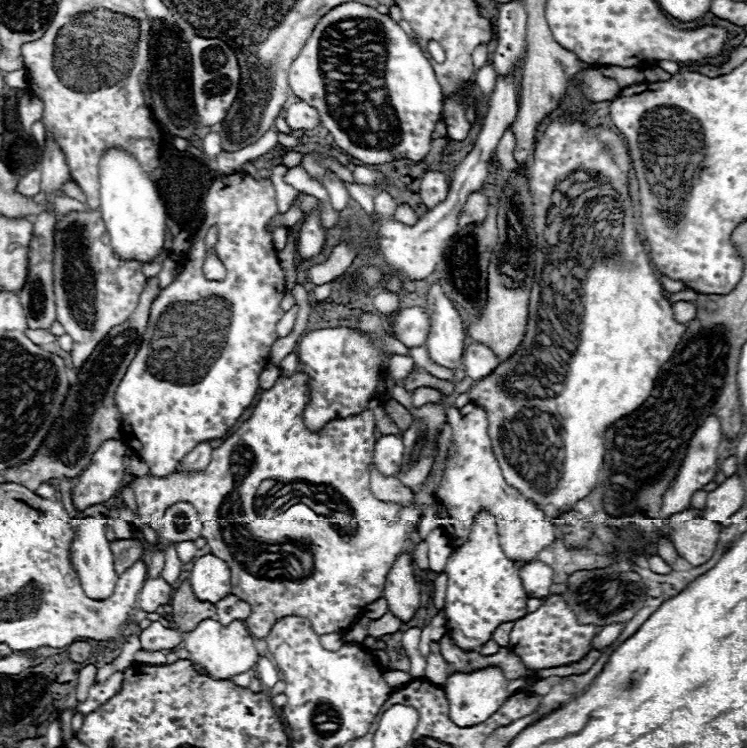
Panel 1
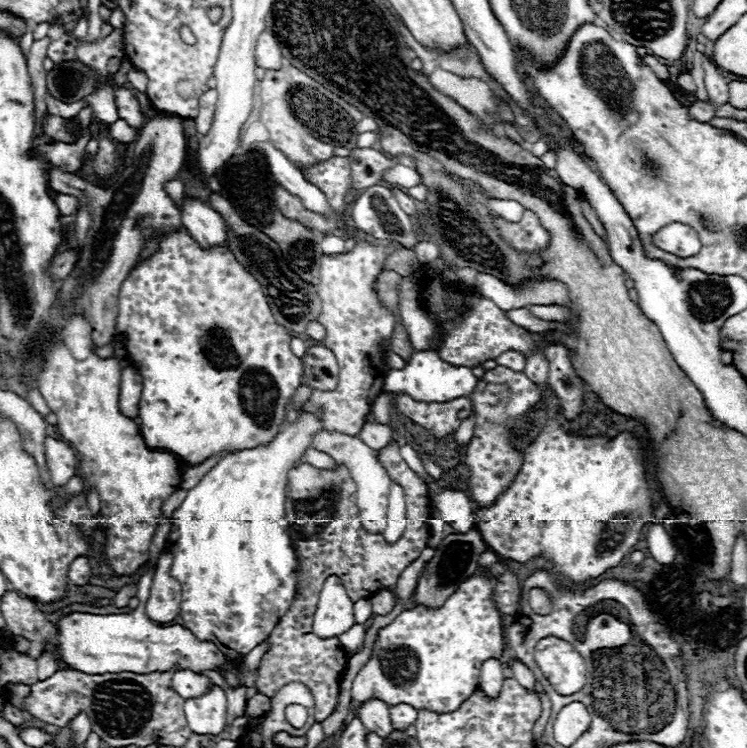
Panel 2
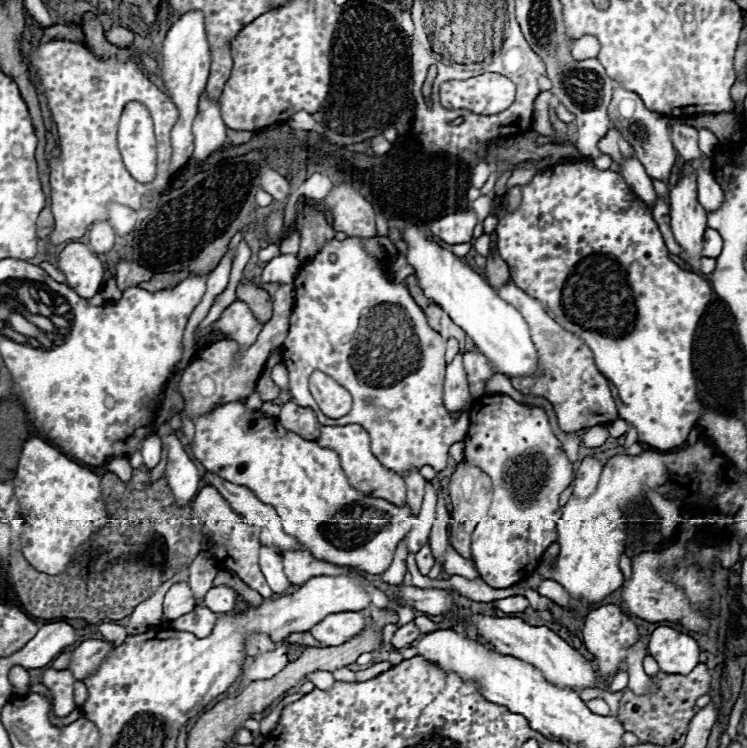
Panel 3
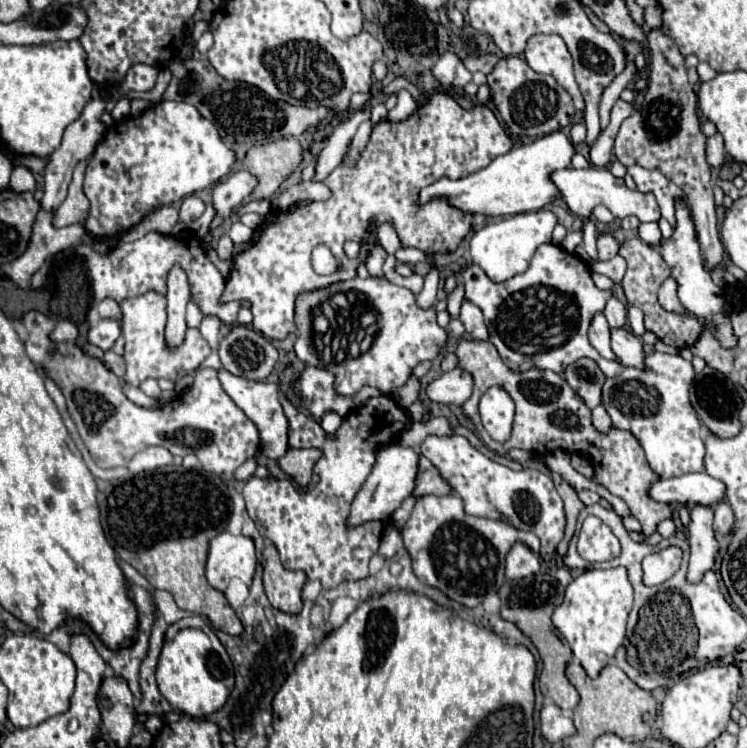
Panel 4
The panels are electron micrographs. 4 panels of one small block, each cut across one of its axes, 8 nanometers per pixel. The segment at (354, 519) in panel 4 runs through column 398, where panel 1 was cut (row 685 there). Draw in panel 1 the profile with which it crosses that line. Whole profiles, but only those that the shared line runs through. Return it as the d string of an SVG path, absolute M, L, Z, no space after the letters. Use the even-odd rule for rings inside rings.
M488 666L488 668L476 670L472 674L454 672L444 684L448 702L450 702L450 720L462 728L484 722L510 698L510 694L506 692L506 686L508 686L508 680L504 678L504 674L500 672L498 666Z

